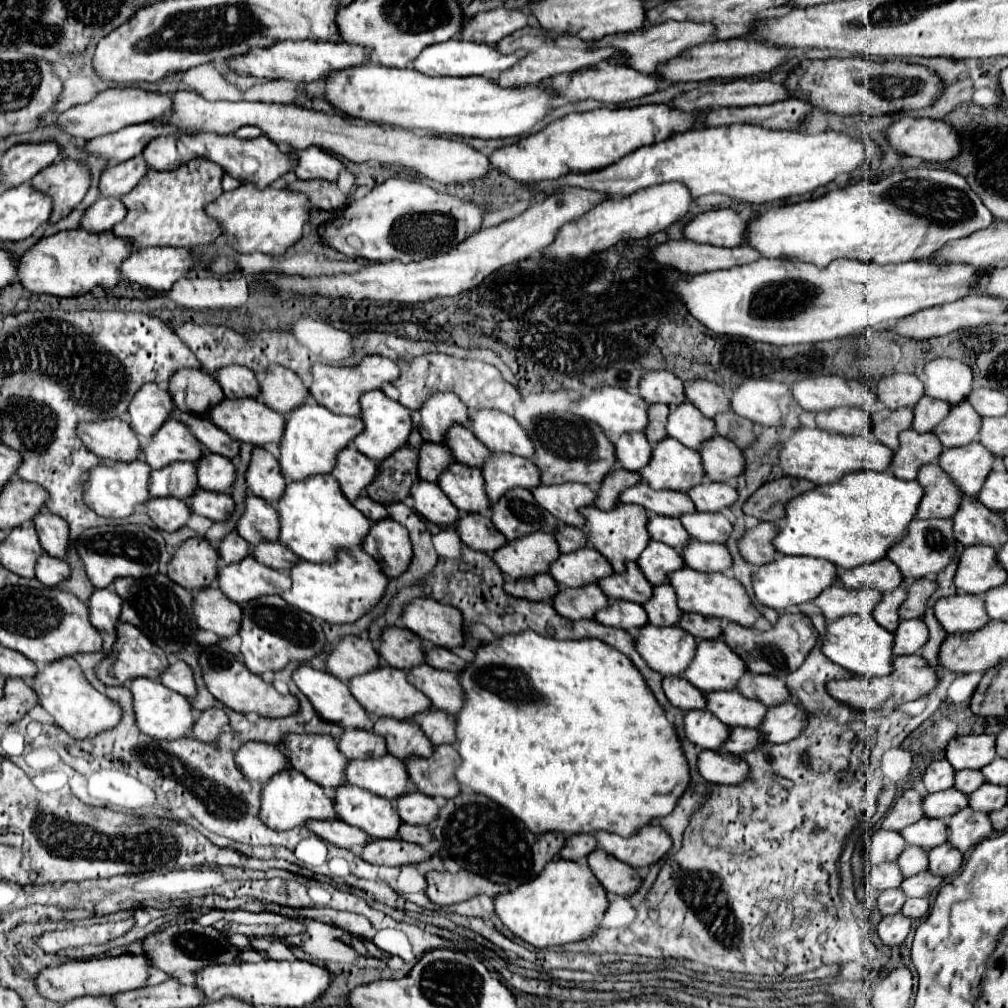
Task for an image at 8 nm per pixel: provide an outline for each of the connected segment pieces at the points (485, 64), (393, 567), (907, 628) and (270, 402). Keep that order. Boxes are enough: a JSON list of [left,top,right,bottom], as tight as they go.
[[413,38,525,78],[363,518,413,578],[895,620,929,656],[257,366,309,414]]

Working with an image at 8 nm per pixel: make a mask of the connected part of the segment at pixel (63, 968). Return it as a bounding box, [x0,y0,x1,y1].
[35,954,151,1004]

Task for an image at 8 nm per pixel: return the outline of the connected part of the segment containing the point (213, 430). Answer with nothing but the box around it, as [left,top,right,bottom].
[179,414,239,458]

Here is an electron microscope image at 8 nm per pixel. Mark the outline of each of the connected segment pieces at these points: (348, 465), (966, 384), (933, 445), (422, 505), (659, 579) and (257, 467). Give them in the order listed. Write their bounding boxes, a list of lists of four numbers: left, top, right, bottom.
[[333,444,379,502],[923,358,973,406],[891,428,943,480],[411,480,461,526],[637,540,685,586],[247,448,287,502]]

